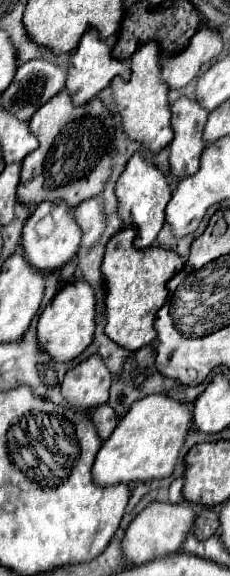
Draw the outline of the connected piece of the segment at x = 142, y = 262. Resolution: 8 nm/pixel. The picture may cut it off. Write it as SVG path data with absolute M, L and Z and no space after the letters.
M125 227L121 229L109 243L105 251L105 259L101 265L101 273L105 279L107 287L107 297L105 297L105 335L119 343L125 349L139 349L149 345L155 339L155 315L163 307L169 291L167 291L167 281L177 275L185 259L179 257L177 253L163 249L163 247L147 247L147 249L135 249L133 247L133 237L135 229Z

